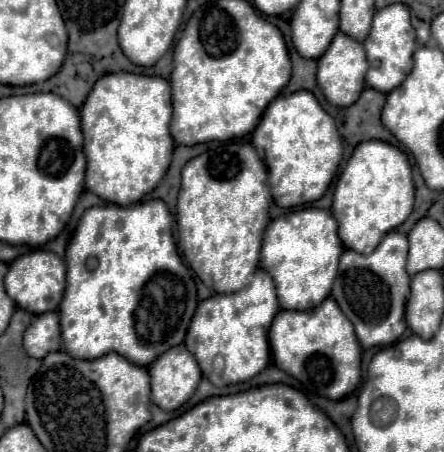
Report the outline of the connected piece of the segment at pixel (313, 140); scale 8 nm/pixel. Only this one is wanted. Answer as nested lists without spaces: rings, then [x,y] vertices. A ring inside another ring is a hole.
[[[305,90],[277,96],[267,106],[251,142],[267,164],[273,200],[281,208],[303,206],[319,200],[334,181],[343,154],[335,120],[319,106],[317,98]]]

